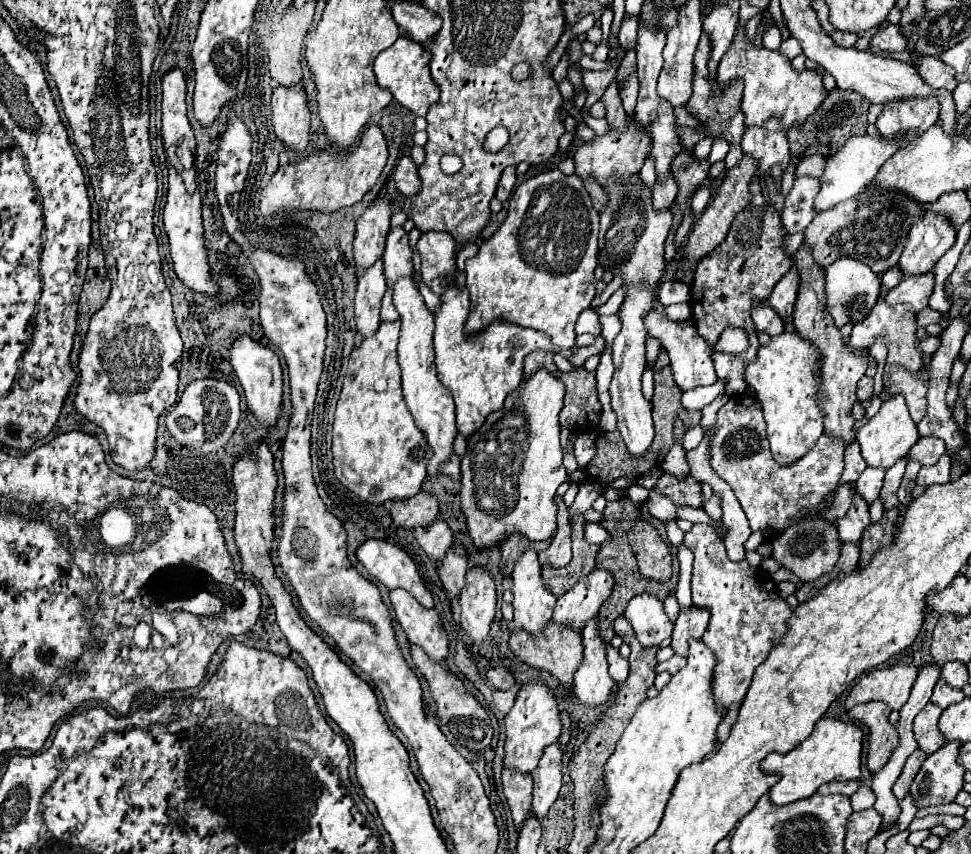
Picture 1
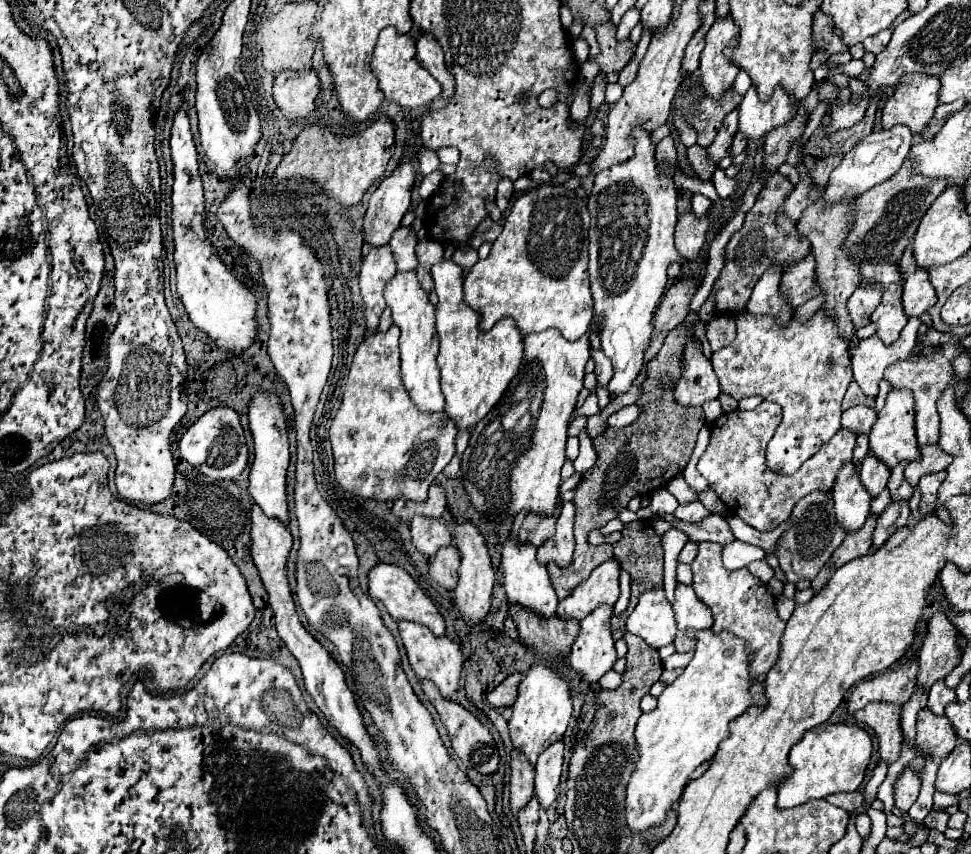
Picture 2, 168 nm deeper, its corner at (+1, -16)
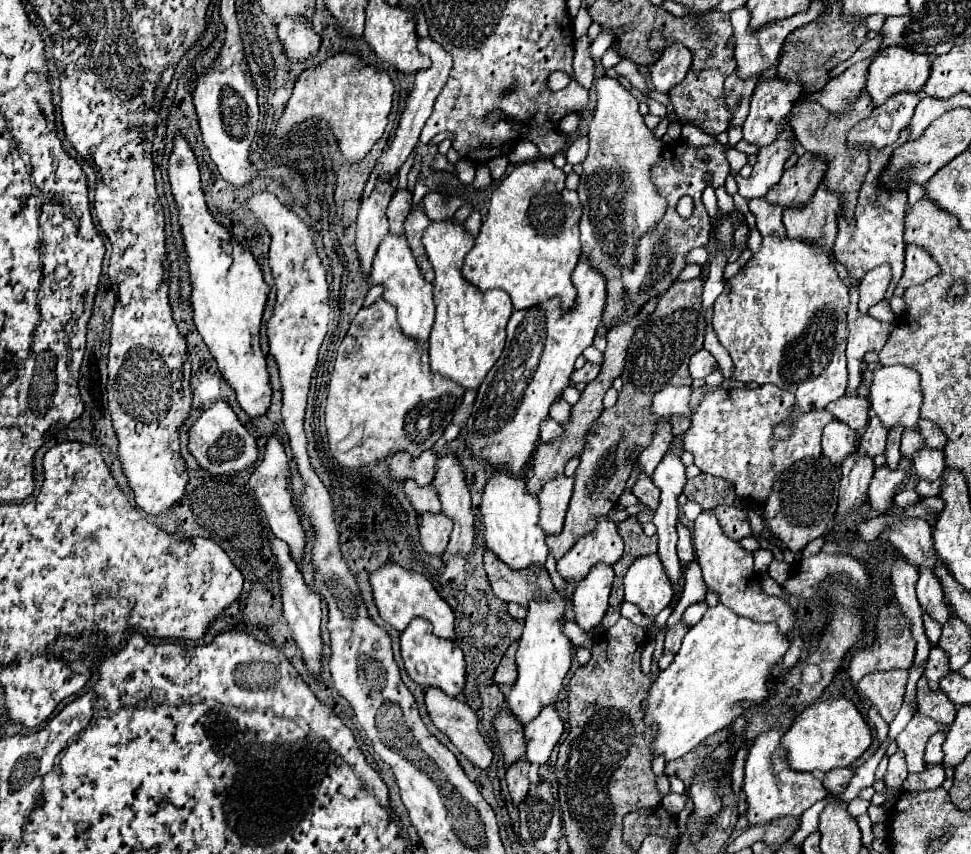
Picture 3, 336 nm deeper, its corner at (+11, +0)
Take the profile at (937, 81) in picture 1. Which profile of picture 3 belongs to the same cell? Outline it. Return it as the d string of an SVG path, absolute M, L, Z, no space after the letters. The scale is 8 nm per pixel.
M904 129L900 133L900 138L894 142L894 146L884 148L882 152L868 152L870 156L870 170L862 182L858 204L854 210L854 222L848 224L846 220L838 220L838 238L834 244L834 258L843 264L851 277L861 279L868 271L876 266L888 264L892 268L892 280L886 290L886 302L892 300L894 290L898 286L898 280L902 276L904 268L904 216L906 216L906 194L904 192L886 192L878 186L878 172L886 166L886 160L890 158L890 152L898 146L904 144L909 137L909 130Z

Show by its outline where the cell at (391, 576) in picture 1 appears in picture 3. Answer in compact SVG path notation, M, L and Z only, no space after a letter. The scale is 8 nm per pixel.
M388 562L370 574L370 586L374 590L376 608L386 624L390 624L402 632L414 616L422 616L432 622L436 636L454 640L454 614L452 614L450 606L446 604L446 600L442 600L438 596L432 582L428 578L424 578L422 574L418 574L414 570L404 570L402 566Z

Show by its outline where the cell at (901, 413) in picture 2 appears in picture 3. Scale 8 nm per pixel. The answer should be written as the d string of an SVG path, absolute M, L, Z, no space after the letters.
M902 364L896 366L880 366L874 370L874 380L870 386L870 410L874 416L880 418L880 424L888 430L896 426L904 428L914 428L920 420L918 412L922 406L922 390L920 390L920 380L918 372L912 368L906 368Z

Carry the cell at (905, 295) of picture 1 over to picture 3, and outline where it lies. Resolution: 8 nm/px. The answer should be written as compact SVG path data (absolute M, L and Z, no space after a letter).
M906 246L906 260L904 260L904 274L900 278L900 286L906 290L916 284L924 284L932 276L940 272L938 264L930 258L930 254L918 246Z

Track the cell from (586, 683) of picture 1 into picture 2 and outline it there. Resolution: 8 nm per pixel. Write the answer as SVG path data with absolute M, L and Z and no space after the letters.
M600 606L580 622L580 632L570 648L570 668L588 684L600 680L616 662L610 618L614 606Z

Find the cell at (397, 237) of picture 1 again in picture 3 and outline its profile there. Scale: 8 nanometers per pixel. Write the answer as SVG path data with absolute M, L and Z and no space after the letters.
M396 190L386 210L392 234L398 234L398 236L404 234L404 220L410 212L410 206L412 206L412 194L408 190Z

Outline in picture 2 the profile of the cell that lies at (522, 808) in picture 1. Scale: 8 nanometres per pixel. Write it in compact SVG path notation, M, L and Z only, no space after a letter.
M514 748L510 770L510 808L512 812L518 812L534 796L534 766L528 764L524 752Z

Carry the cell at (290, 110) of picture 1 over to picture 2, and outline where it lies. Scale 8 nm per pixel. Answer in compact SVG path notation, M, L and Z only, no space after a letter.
M306 68L300 76L296 72L280 72L274 82L274 100L288 118L310 116L320 88L318 74Z

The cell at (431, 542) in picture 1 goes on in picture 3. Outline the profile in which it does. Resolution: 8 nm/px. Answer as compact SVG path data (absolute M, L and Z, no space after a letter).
M414 480L404 482L404 492L406 498L410 500L412 508L422 516L422 514L440 514L440 500L438 494L432 486L420 488L414 484Z

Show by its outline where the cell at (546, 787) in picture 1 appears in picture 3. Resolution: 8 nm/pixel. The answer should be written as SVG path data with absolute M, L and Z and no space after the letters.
M554 706L542 708L542 712L524 728L524 736L528 744L526 760L530 764L546 764L556 742L562 736L562 730L564 726Z

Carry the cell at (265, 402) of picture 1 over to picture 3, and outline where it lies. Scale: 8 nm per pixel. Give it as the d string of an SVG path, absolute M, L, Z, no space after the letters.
M270 436L268 442L266 442L266 450L264 450L264 458L252 468L250 472L250 478L248 478L248 486L254 490L256 494L256 500L260 502L266 518L268 518L268 524L270 524L270 530L274 532L276 538L284 540L288 546L290 546L290 552L292 552L292 558L296 562L300 562L302 558L302 552L304 552L304 530L300 526L300 518L298 518L298 512L292 504L292 494L290 494L290 478L288 478L288 458L284 454L284 446L280 444L280 440L276 436Z

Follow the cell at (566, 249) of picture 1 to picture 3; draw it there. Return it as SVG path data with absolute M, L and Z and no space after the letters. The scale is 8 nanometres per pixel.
M538 158L516 166L494 190L488 216L482 224L480 236L474 240L474 248L466 254L462 276L480 288L482 292L500 288L510 294L514 310L532 308L546 300L558 298L560 310L570 312L576 302L576 288L572 284L572 272L580 258L580 240L578 240L578 222L582 216L582 208L576 192L564 186L566 174L560 168L554 168L550 158Z

